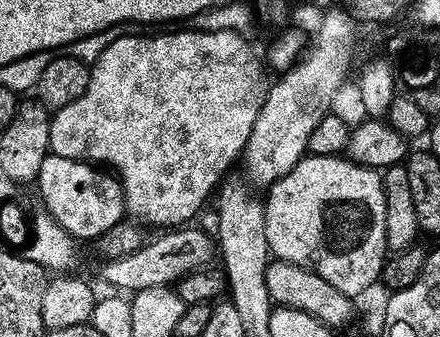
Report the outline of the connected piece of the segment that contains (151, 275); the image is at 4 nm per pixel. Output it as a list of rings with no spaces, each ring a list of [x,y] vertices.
[[[171,228],[160,238],[148,241],[137,252],[124,258],[113,258],[104,261],[103,278],[119,292],[136,292],[154,286],[171,286],[179,279],[194,270],[202,270],[212,265],[211,257],[216,257],[217,246],[203,230],[187,230],[191,228]]]

